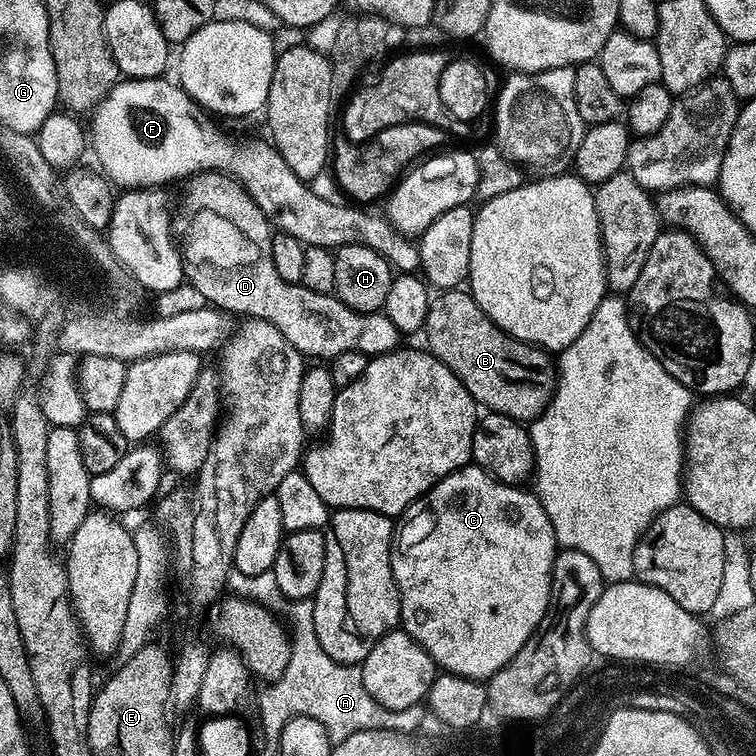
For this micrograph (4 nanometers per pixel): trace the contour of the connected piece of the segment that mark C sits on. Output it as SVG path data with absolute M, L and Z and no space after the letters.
M458 468L399 517L392 542L392 573L400 591L400 624L445 673L487 681L526 646L546 614L558 545L542 502L535 491L526 489L503 484L482 468Z

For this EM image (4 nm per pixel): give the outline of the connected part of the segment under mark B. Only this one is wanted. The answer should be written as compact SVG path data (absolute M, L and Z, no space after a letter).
M444 290L433 295L428 301L428 313L422 336L428 339L427 351L442 361L460 379L462 386L466 386L466 390L481 409L497 412L512 420L531 422L548 408L552 394L556 391L558 375L553 357L542 348L534 348L513 336L506 335L478 306L478 302L474 302L471 292Z

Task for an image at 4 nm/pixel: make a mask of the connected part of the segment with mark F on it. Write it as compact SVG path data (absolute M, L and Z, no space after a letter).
M131 78L121 79L113 88L110 89L106 98L100 104L99 108L95 109L95 112L91 115L92 128L90 124L90 148L96 151L96 160L101 164L99 167L102 169L103 175L107 177L113 185L119 186L121 189L127 190L130 188L145 188L151 186L166 186L170 180L178 180L182 176L190 176L194 172L195 174L202 174L207 170L215 170L221 174L227 174L234 180L238 181L245 192L247 192L249 198L254 201L255 204L264 212L265 216L268 217L269 221L279 231L288 232L294 238L298 238L300 243L305 246L322 246L329 250L335 250L346 246L347 244L361 244L366 246L370 250L374 250L378 253L387 264L391 264L393 269L400 274L412 274L421 267L420 265L420 250L419 247L409 237L403 236L397 228L390 223L387 218L383 215L375 216L372 212L363 212L363 207L352 206L356 208L347 208L344 204L335 204L332 200L327 200L324 196L319 196L318 193L312 189L305 181L298 178L298 174L294 174L294 170L290 170L290 166L286 166L286 162L282 158L282 154L278 154L276 149L272 147L271 143L264 142L264 144L231 144L230 141L219 136L218 133L211 130L210 127L203 124L202 121L196 117L198 113L197 105L184 93L183 88L180 87L179 83L173 82L172 84L168 81L168 78L157 78L155 80L134 80Z

